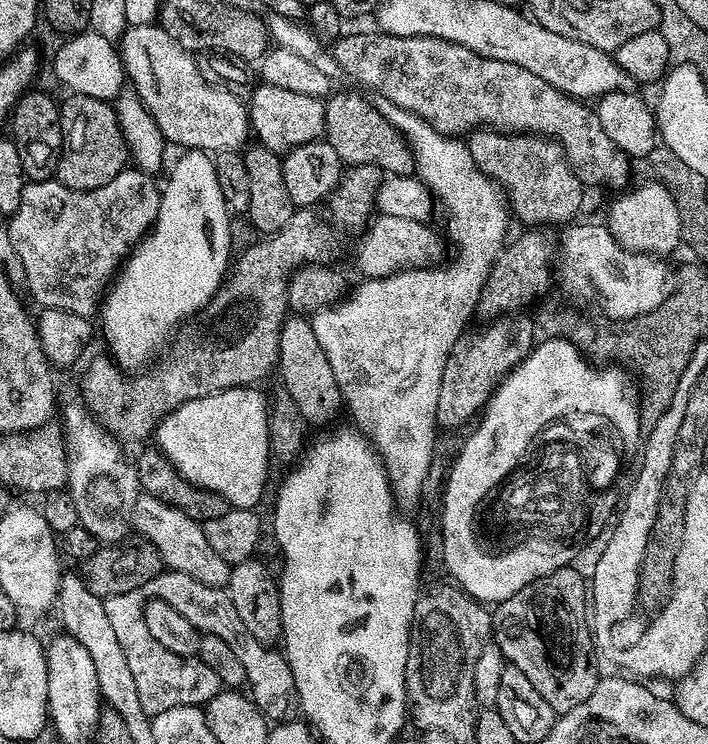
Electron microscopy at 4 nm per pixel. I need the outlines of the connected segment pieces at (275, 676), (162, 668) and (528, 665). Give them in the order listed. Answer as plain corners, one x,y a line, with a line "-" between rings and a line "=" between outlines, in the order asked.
164,570
160,575
155,576
142,589
142,592
145,597
155,597
157,600
164,600
170,606
174,606
174,610
178,610
178,614
182,614
186,622
194,625
197,632
216,636
236,650
248,675
247,687
252,688
251,699
256,701
256,705
260,707
260,711
268,717
269,721
287,722
297,719
296,687
294,686
294,674
288,665
288,657
275,647
259,644
247,632
238,618
238,610
234,610
234,602
228,597
223,587
211,588
190,578
190,574
=
140,592
114,594
104,600
104,605
110,626
114,626
114,634
126,654
130,674
134,674
134,686
138,686
138,702
149,718
173,706
206,706
221,692
218,674
214,674
210,666
203,664
199,658
185,658
166,650
166,646
158,646
154,634
150,634
150,626
146,626
144,621
145,601
=
575,567
559,568
545,576
539,576
534,582
530,582
526,586
522,586
522,590
518,590
518,594
514,594
510,598
500,601
495,605
492,612
492,634
491,639
500,648
500,652
504,655
505,661
514,666
518,666
518,670
522,670
522,674
526,674
526,678
534,686
534,690
538,690
538,694
542,694
542,698
546,698
547,704
553,708
558,714
563,714
574,710
574,706
582,706
582,702
586,702
586,698
590,698
590,694
594,694
594,686
598,679
596,673
596,664
592,661
594,657
594,637
590,627
590,596
586,591
586,580
575,572

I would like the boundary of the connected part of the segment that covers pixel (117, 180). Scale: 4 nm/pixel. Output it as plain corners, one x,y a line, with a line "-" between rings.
135,166
125,167
123,172
119,172
114,178
110,178
110,182
106,182
106,186
98,186
94,190
86,190
79,192
78,190
70,190
66,185
60,183
59,180
53,178
51,180
34,180
25,183
22,190
22,202
18,206
16,212
11,213
10,219
7,221
8,237
14,246
14,250
18,254
18,258
22,262
22,270
24,271
24,284
26,285
27,295
30,297
36,288
105,288
111,285
115,275
120,271
124,261
128,258
132,249
148,235
152,223
158,218
158,210
160,209
160,193
161,189
155,184
153,177
147,172
140,171

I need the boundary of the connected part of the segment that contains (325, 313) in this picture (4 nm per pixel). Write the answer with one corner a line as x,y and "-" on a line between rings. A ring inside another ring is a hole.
387,102
381,103
379,105
379,110
384,117
392,125
394,125
397,130
399,130
400,135
404,137
404,140
408,144
408,148
411,149
413,157
414,157
414,172
415,175
418,177
418,179
421,181
421,183
425,184
429,191
431,191
435,199
438,201
439,207
440,204
442,207
444,207
444,212
446,215
448,215
448,236
447,239
450,241
452,239
452,244
454,247
456,247
456,257
453,258
452,261
449,259
447,262
441,262
433,267
430,268
406,268
403,272
394,272
391,276
378,276
375,278
364,278
361,279
359,282
360,285
357,286
356,289
349,291
347,295
345,295
343,298
336,301
335,304
329,304
327,308
320,309
319,312
313,312
311,313
310,319
312,321
312,329
314,330
314,334
318,334
318,342
320,345
322,345
322,350
326,350
326,358
330,358
330,370
334,370
334,378
338,382
338,386
340,387
340,394
342,397
342,404
343,407
346,409
346,412
349,412
350,415
352,415
351,423
355,425
359,431
363,432
365,436
368,437
368,443
372,445
373,448
376,450
377,456
379,456
380,461
384,464
384,473
388,476
388,483
392,485
392,495
396,497
397,505
401,509
404,508
412,508
415,506
416,503
420,500
420,495
424,492
424,483
428,480
428,471
432,468
432,451
436,448
436,432
438,433
438,425
436,423
436,407
438,406
438,390
442,390
442,370
446,370
446,358
450,354
450,350
454,346
454,342
458,342
458,338
463,334
463,332
466,331
466,329
469,327
468,319
473,319
475,310
476,310
476,303
478,302
478,298
482,294
482,286
486,282
486,278
490,274
490,270
492,269
492,263
496,261
497,254
500,253
500,249
504,247
506,243
506,237
509,235
508,232
508,220
510,221
510,209
508,207
508,201
504,195
503,192
500,191
500,188
497,184
495,184
490,177
482,174
480,170
478,170
478,166
474,162
474,158
470,158
470,150
468,149
467,143
463,139
457,138
455,136
444,136
441,134
438,130
434,130
434,126
430,126
428,122
426,122
422,117
420,117
418,114
414,114
413,112
408,112
404,108
399,108
398,106
394,106
393,104
389,104

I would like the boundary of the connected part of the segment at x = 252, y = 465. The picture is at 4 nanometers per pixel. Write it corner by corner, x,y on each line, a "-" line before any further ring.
256,386
247,388
227,388
210,394
206,398
194,398
172,412
167,412
156,425
154,441
160,447
167,463
184,480
208,492
217,492
221,498
234,508
255,509
256,503
264,496
264,483
268,480
268,410
270,400
260,393

